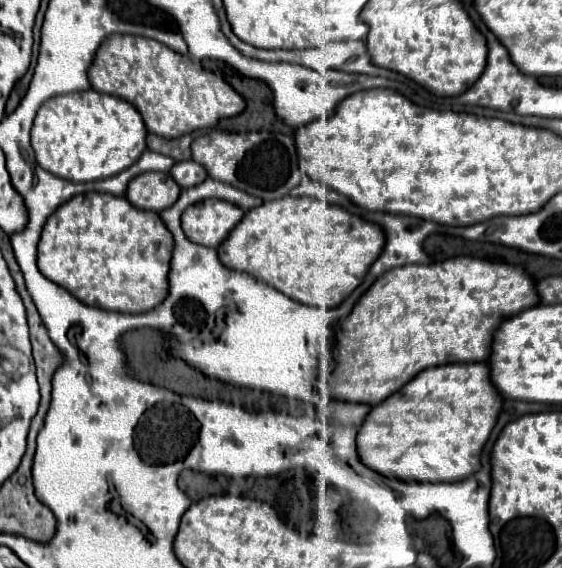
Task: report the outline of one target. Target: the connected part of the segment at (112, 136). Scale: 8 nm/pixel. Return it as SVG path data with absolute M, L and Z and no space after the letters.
M93 89L47 99L31 127L37 163L51 175L73 183L107 179L131 167L145 151L145 137L145 123L133 105Z

